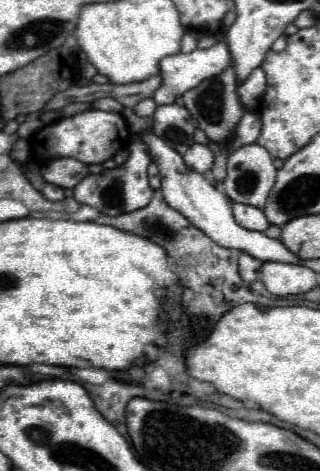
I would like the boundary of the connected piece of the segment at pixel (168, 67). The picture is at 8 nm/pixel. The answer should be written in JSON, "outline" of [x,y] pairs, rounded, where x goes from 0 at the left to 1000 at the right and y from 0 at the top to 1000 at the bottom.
{"outline":[[[684,85],[659,102],[616,102],[591,115],[541,115],[503,127],[509,187],[478,204],[484,221],[547,217],[553,204],[622,183],[634,170],[691,157],[722,140],[722,115],[703,85]]]}

